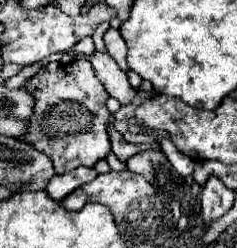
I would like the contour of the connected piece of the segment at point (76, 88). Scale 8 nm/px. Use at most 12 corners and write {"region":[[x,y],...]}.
{"region":[[90,60],[26,80],[18,140],[56,174],[110,152],[108,92]]}

